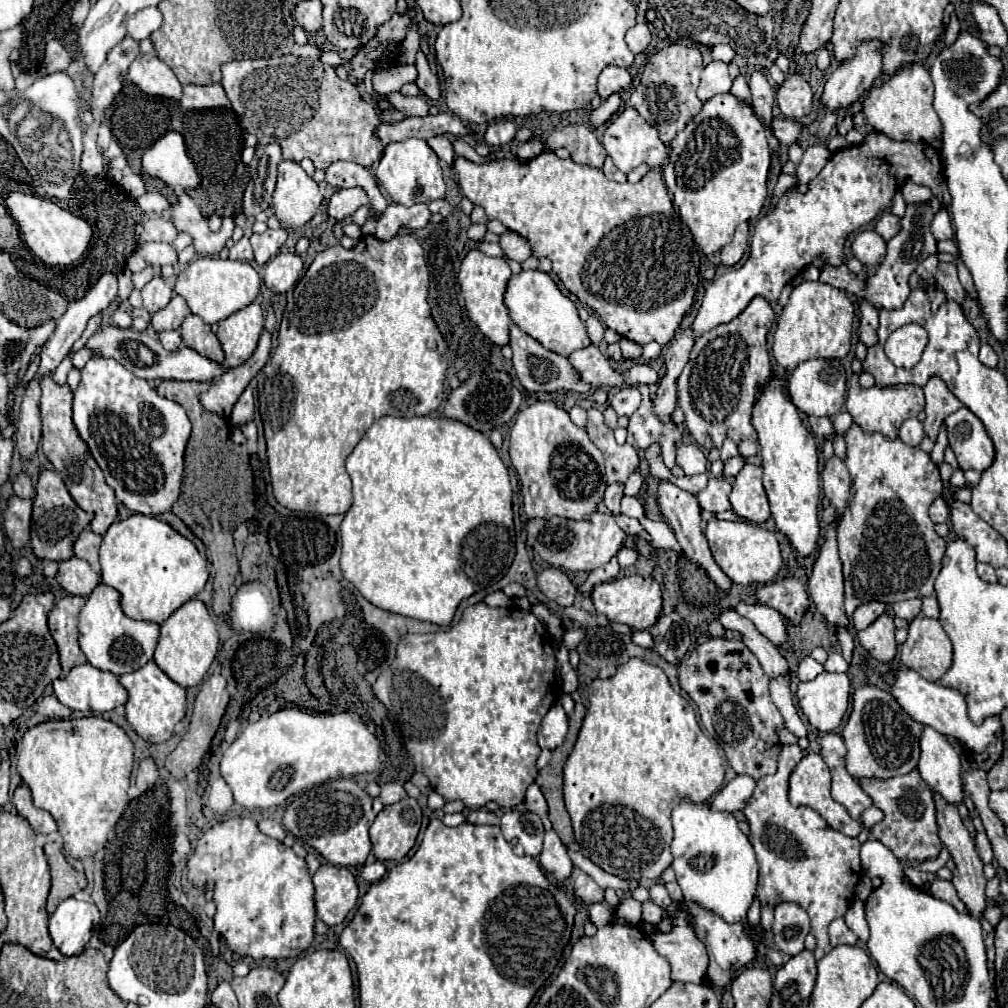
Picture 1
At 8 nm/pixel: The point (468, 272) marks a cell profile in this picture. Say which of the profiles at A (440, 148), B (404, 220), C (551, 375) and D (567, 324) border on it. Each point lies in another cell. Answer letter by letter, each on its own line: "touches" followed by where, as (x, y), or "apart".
A: apart
B: apart
C: touches (509, 332)
D: touches (504, 301)

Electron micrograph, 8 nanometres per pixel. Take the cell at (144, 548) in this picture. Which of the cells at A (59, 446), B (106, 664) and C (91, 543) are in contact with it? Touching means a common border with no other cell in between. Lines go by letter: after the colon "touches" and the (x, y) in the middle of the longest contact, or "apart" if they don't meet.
A: touches (109, 526)
B: touches (122, 607)
C: touches (98, 555)

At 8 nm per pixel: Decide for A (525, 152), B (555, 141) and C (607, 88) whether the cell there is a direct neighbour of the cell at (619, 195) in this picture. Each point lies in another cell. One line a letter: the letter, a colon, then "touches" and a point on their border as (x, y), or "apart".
A: touches (534, 156)
B: touches (584, 164)
C: apart

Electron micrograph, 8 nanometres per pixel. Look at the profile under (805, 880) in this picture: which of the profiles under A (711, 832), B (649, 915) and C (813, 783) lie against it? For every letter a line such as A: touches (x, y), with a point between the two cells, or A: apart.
A: touches (757, 863)
B: apart
C: touches (810, 807)

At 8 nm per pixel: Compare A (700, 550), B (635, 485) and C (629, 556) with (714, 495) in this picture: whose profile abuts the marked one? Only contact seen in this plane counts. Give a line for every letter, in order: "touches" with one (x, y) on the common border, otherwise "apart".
A: touches (698, 502)
B: apart
C: apart

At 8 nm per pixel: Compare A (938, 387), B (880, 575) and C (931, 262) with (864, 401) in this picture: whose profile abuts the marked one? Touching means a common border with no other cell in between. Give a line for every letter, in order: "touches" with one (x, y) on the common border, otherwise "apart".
A: touches (924, 398)
B: touches (874, 432)
C: apart

